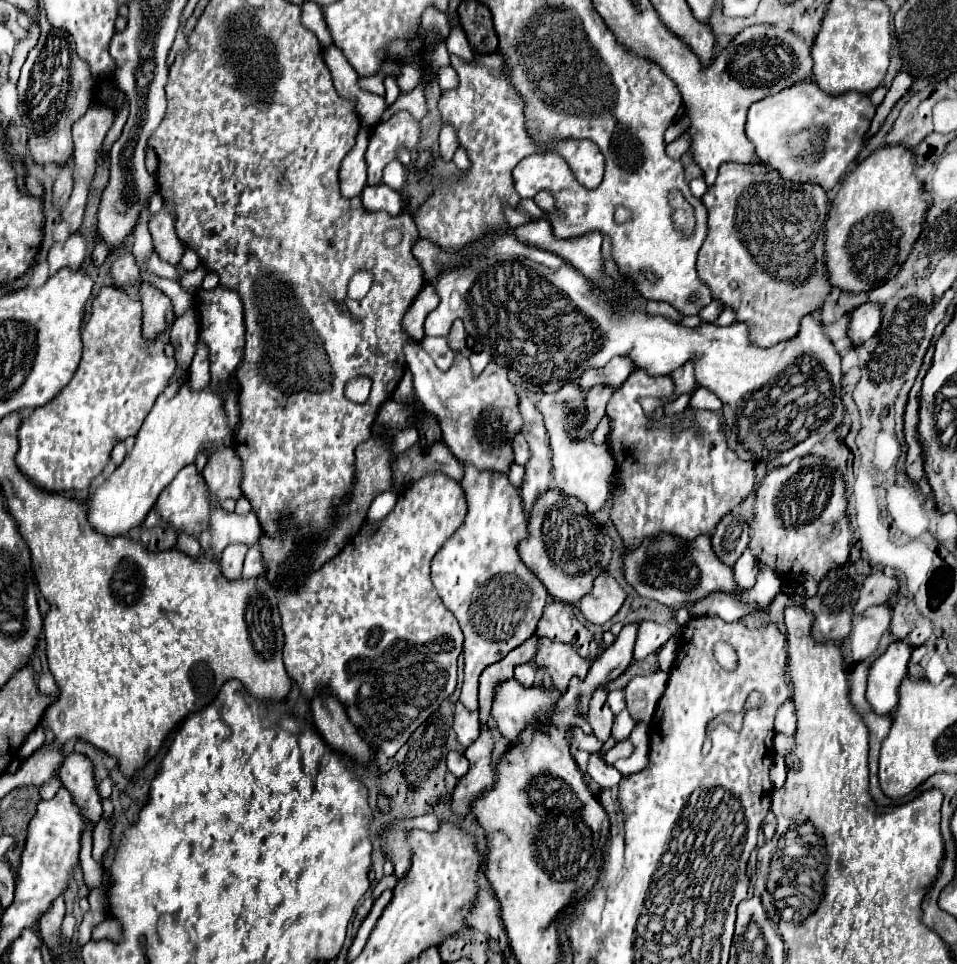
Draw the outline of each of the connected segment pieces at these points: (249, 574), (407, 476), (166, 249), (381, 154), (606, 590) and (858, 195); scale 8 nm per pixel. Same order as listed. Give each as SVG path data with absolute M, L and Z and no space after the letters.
M256 542L256 544L248 550L248 556L246 556L246 562L244 562L242 578L258 578L262 572L264 572L264 566L262 566L260 548L258 548L258 542Z
M442 440L428 448L414 444L392 462L394 488L404 488L404 482L410 484L412 480L420 480L432 472L442 472L456 482L462 480L462 464L454 458L454 454L450 454Z
M164 202L164 208L150 218L150 232L154 240L154 250L158 256L170 264L178 264L182 258L182 242L176 238L174 220L172 220L172 206Z
M396 112L390 120L378 124L370 134L370 144L366 154L368 184L370 186L380 184L384 166L396 160L398 150L402 146L414 150L418 138L420 138L420 126L410 112Z
M606 572L598 574L592 590L578 602L584 618L592 624L606 624L622 606L626 592Z
M884 146L876 152L872 152L866 160L862 160L842 182L836 198L832 200L832 208L828 212L828 222L826 222L826 270L828 270L828 276L830 276L830 282L832 286L844 290L844 292L870 292L882 284L886 284L888 280L892 280L900 266L904 264L908 252L912 250L912 244L916 242L916 238L920 236L922 232L922 222L924 222L924 216L926 216L926 210L928 210L928 204L924 202L922 198L924 194L924 188L922 188L922 182L914 176L914 154L912 150L906 150L906 146Z

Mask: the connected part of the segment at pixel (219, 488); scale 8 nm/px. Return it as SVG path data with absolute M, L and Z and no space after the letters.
M222 446L220 450L214 450L210 454L208 464L202 470L202 476L208 484L208 490L212 494L212 500L224 500L224 498L242 498L242 460L236 454L234 448Z

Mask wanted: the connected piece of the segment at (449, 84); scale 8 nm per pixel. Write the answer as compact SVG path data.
M452 66L440 68L440 72L438 72L438 76L436 76L436 82L438 82L438 86L440 86L442 90L452 90L452 88L458 86L458 74L454 72Z

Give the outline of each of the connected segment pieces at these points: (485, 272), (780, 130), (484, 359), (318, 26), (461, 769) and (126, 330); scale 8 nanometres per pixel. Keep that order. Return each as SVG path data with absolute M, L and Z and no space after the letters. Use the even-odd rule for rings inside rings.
M494 232L494 234L486 234L482 236L480 240L476 240L472 246L472 254L470 254L470 260L466 266L458 266L456 268L444 268L442 274L438 274L438 280L436 280L436 294L440 298L440 304L426 316L426 324L424 324L424 334L426 336L446 336L452 322L456 318L462 318L464 320L464 326L466 326L466 332L470 336L474 336L476 340L480 340L480 344L484 346L484 350L492 356L492 360L496 360L498 364L506 366L508 370L508 378L522 390L528 390L528 392L556 392L560 390L564 384L568 382L574 382L578 380L586 370L590 368L598 368L598 366L604 366L606 360L610 360L612 356L628 356L636 368L644 368L650 376L668 376L672 374L678 366L686 364L688 360L694 362L694 378L696 378L696 384L702 386L702 388L708 388L710 392L714 392L724 408L722 408L722 418L724 418L724 432L726 432L726 438L728 438L728 446L742 458L742 460L750 460L750 462L758 462L762 460L762 464L770 466L770 468L776 468L776 466L782 466L782 464L788 464L790 460L798 458L798 436L800 436L800 442L804 442L804 438L810 438L810 442L820 442L822 438L826 438L826 434L834 432L836 426L842 422L844 418L844 406L842 406L842 398L840 398L840 380L842 380L842 372L840 372L840 356L838 352L834 350L832 342L828 340L828 336L824 334L822 330L822 324L816 322L810 314L806 314L800 322L800 332L792 338L792 340L784 340L784 342L778 342L776 346L770 346L770 348L754 348L750 342L748 342L748 328L746 324L730 324L726 328L722 326L716 326L716 324L708 324L708 322L702 322L700 326L696 328L686 328L686 326L680 326L664 316L652 316L652 314L644 314L640 310L628 310L626 314L618 312L612 308L612 304L616 304L616 300L620 300L614 292L596 292L594 284L584 278L582 274L578 274L578 270L574 270L570 266L570 262L562 262L562 258L558 258L556 254L550 254L546 250L538 250L536 246L530 246L530 244L522 244L516 236L512 234L500 234L500 232Z
M806 80L754 102L748 110L746 136L754 144L760 162L776 170L784 180L798 184L812 182L820 184L824 190L832 190L858 156L874 112L876 108L864 94L846 92L830 96L814 82ZM818 126L826 128L826 140L822 144L790 144Z
M480 352L480 354L472 354L472 356L470 356L470 364L472 364L472 372L474 372L474 376L478 376L478 374L486 368L488 362L490 362L490 356L488 356L488 354L484 354L484 352Z
M306 2L306 4L302 6L302 24L318 36L318 40L320 40L320 44L322 44L324 48L328 48L328 46L332 44L330 30L328 30L328 26L326 26L326 22L324 22L324 12L322 12L322 8L320 8L318 4Z
M452 750L450 754L448 754L448 770L456 776L456 778L462 778L466 772L468 772L468 760L466 760L466 756L462 754L462 752L456 752L456 750Z
M106 286L106 288L102 288L102 290L96 294L96 298L94 298L94 302L92 302L92 316L90 316L88 324L86 324L84 330L82 330L84 352L82 352L82 360L80 360L80 366L78 366L76 374L74 374L74 378L70 380L70 384L68 384L52 402L40 406L40 408L34 408L34 412L32 412L26 420L22 420L22 424L20 424L20 430L18 430L20 448L18 448L18 452L16 452L16 464L18 464L18 468L22 470L24 476L28 476L32 482L36 482L40 488L44 488L44 490L48 490L48 492L52 492L52 490L54 490L54 492L62 492L62 490L88 490L88 488L90 488L92 480L94 480L96 476L100 476L102 470L104 470L104 466L108 464L110 452L112 452L114 444L116 444L116 442L122 442L122 440L128 438L128 436L136 436L136 434L138 434L138 430L140 430L146 414L148 414L150 408L154 406L158 394L168 386L168 378L170 378L170 376L174 374L174 370L176 370L176 360L174 360L174 358L168 358L168 356L164 354L166 344L170 344L170 326L172 326L172 322L174 322L174 310L172 310L172 308L170 308L168 314L166 314L166 322L168 322L166 330L160 332L154 340L148 342L148 340L142 336L142 304L140 304L140 302L130 300L130 296L128 296L126 292L122 292L122 290L114 288L114 286Z

